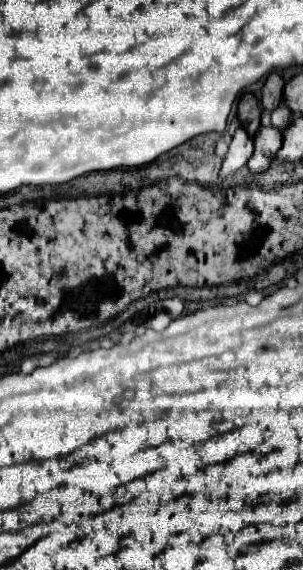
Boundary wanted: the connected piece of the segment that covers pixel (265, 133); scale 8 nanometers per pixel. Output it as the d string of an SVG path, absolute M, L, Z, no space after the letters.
M261 126L253 140L255 140L255 152L247 162L247 166L251 172L263 172L269 168L277 150L281 148L283 136L281 136L281 130L275 126Z

